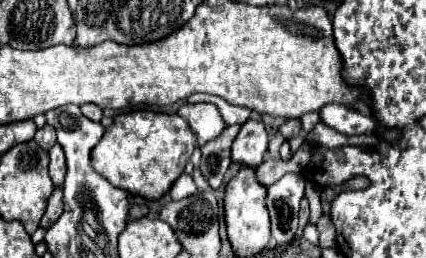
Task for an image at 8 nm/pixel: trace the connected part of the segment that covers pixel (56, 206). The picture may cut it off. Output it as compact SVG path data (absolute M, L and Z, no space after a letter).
M56 188L54 194L50 196L48 208L46 208L46 212L44 212L42 220L40 220L40 228L44 228L44 230L50 228L50 224L54 224L58 220L58 216L62 214L62 208L64 208L64 204L62 204L62 190Z

